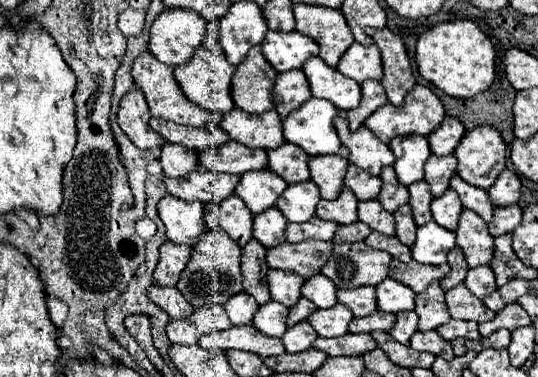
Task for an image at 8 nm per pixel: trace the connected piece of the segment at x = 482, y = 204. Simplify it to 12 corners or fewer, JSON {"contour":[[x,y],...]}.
{"contour":[[451,177],[451,189],[459,193],[465,209],[475,211],[487,223],[493,205],[485,189]]}

